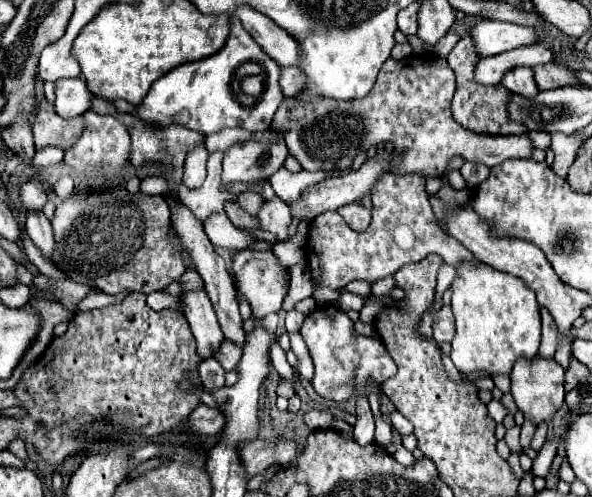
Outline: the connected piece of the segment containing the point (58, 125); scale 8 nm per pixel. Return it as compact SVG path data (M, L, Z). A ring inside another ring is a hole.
M42 99L34 113L34 145L42 149L46 145L56 145L60 149L68 149L78 141L84 129L84 117L78 115L74 119L62 119L54 111L54 105L48 99Z

